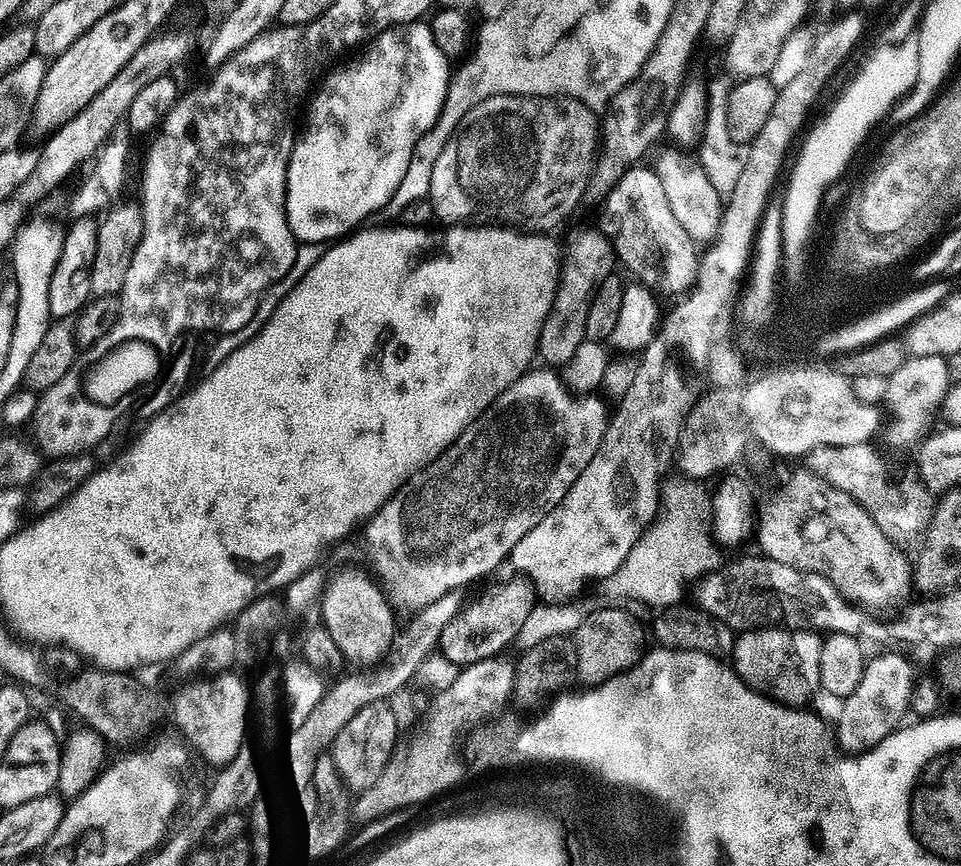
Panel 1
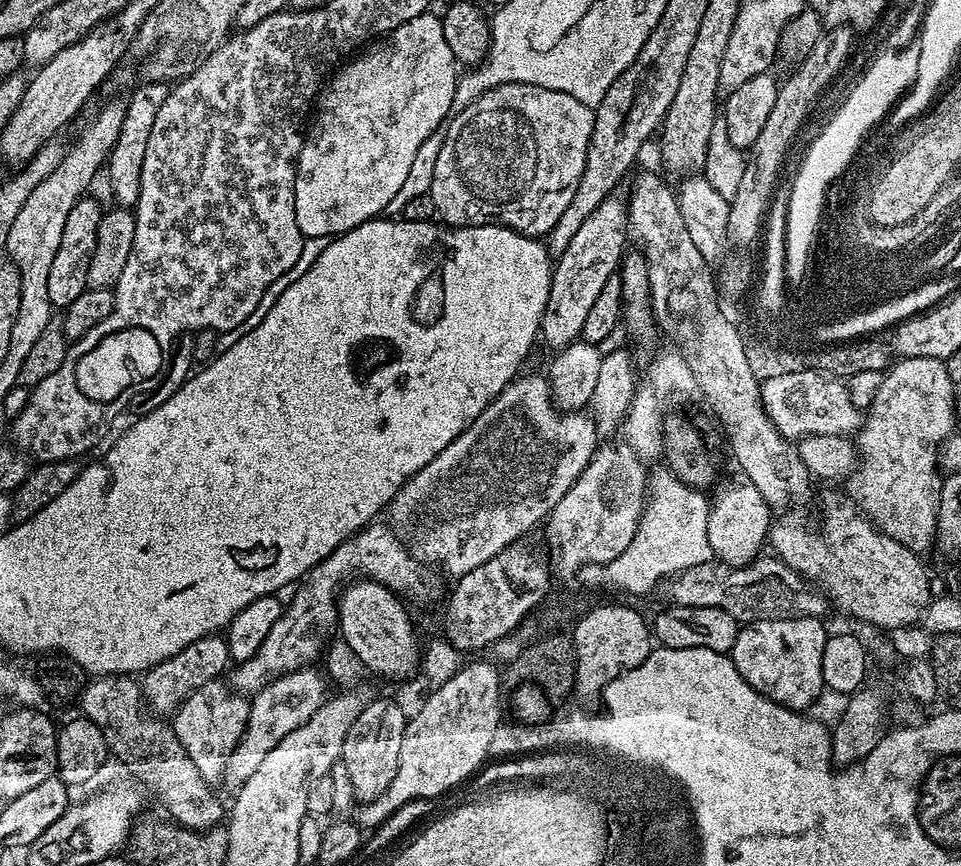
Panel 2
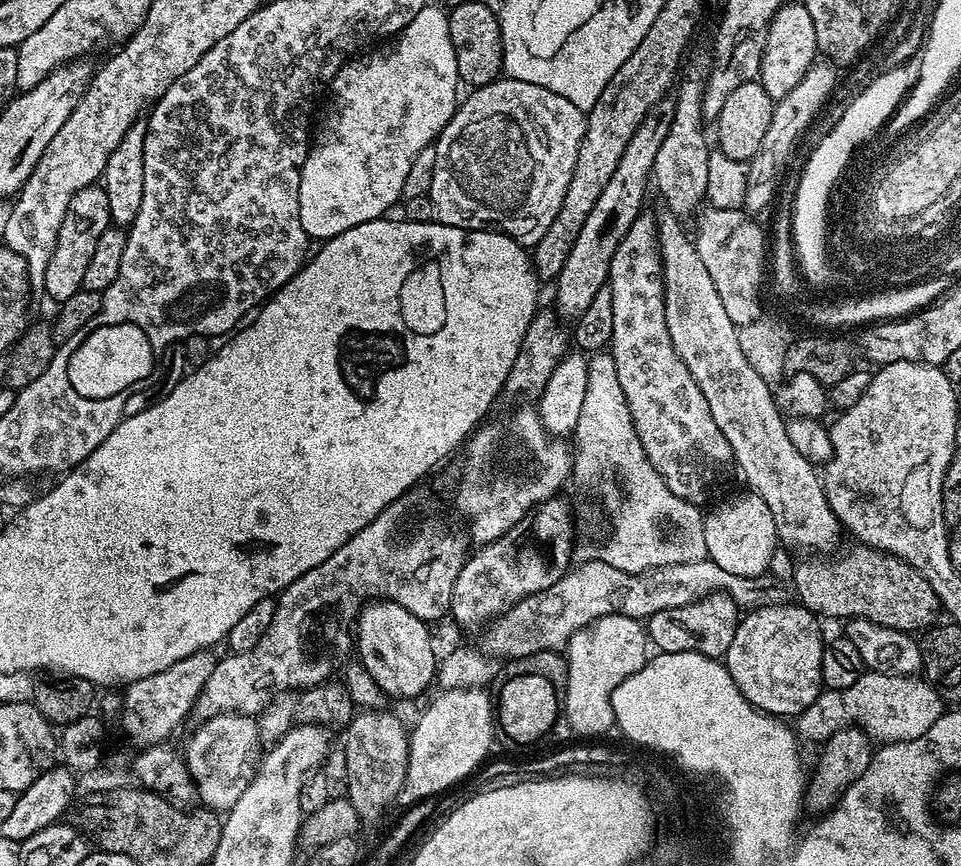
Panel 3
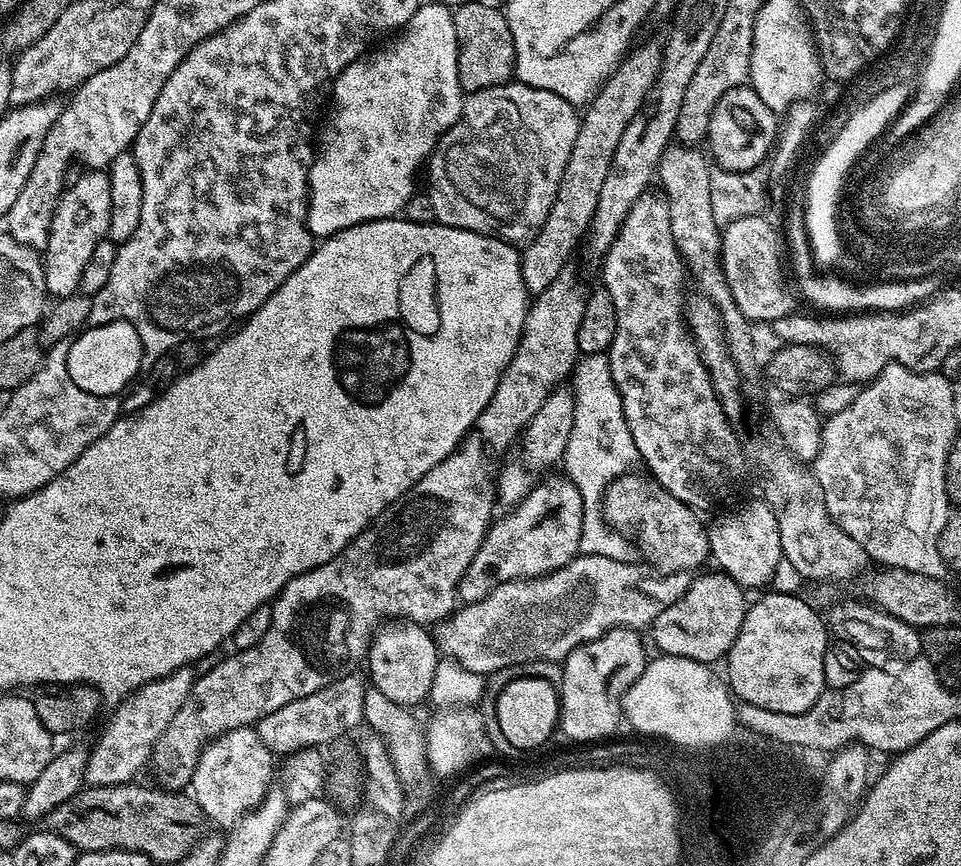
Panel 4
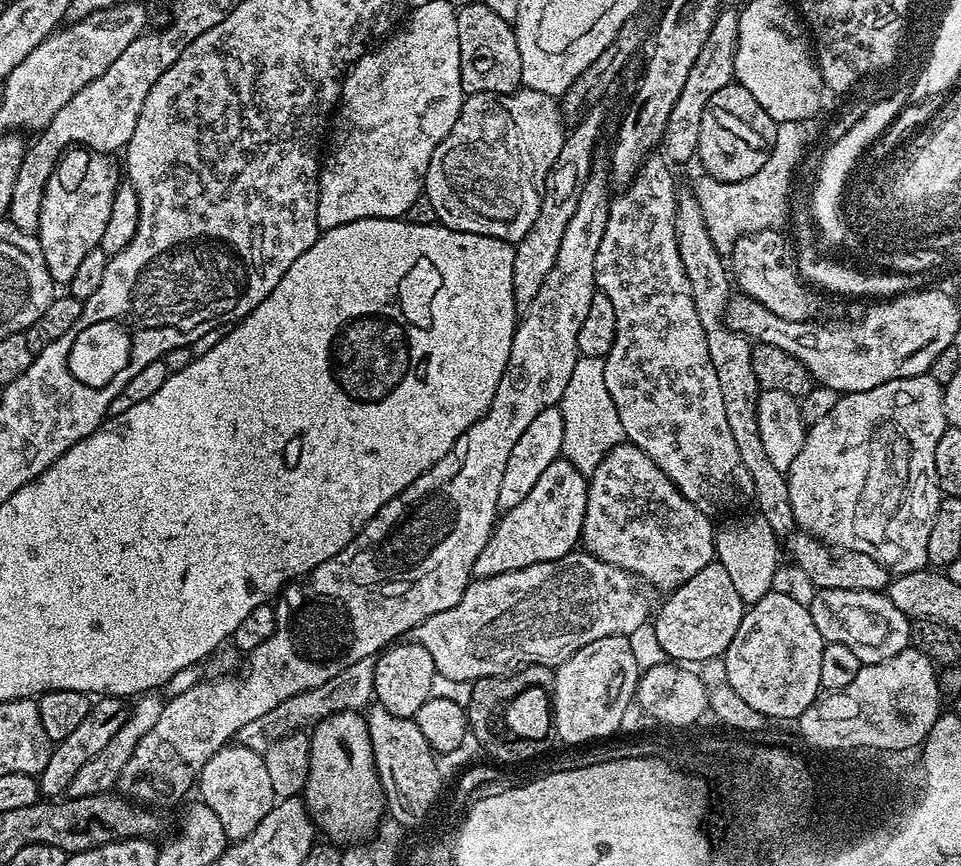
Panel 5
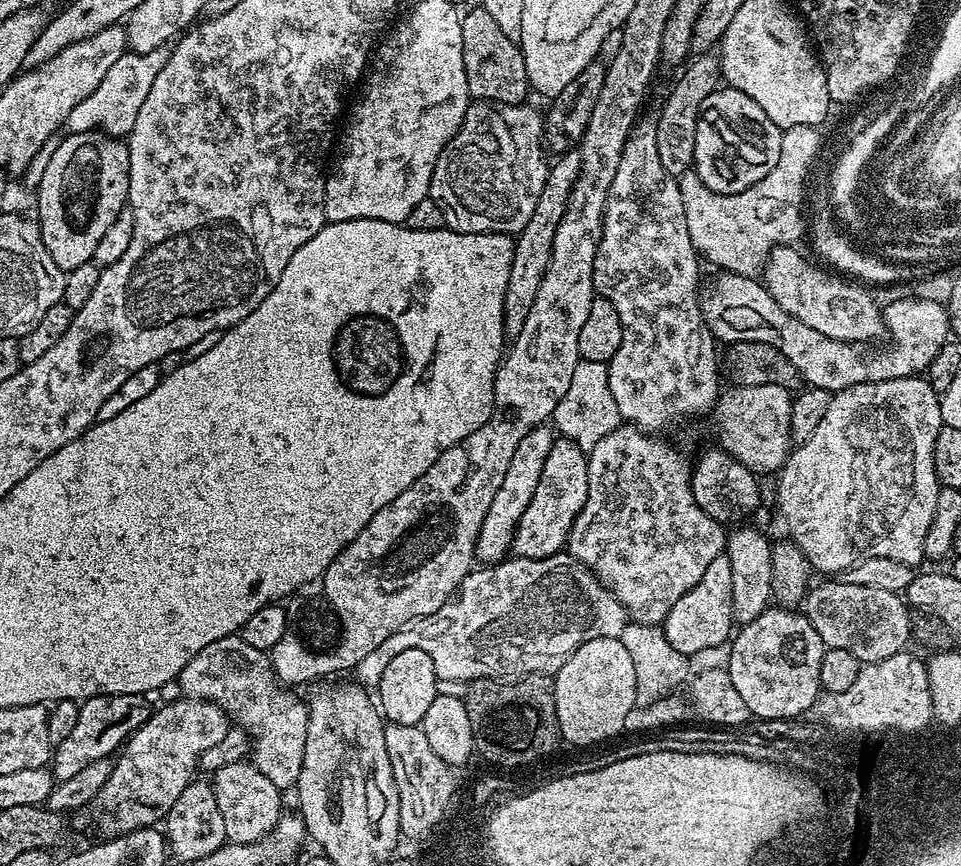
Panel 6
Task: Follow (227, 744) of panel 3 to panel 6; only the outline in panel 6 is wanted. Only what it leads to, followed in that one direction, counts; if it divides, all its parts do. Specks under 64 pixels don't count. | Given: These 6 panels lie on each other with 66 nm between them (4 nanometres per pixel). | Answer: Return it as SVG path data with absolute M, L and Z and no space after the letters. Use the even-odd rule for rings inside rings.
M239 760L228 766L222 766L214 774L211 786L216 795L218 810L222 810L222 823L226 825L227 843L253 844L256 840L263 838L280 821L282 815L282 809L280 809L281 789L276 788L274 782L270 782L270 778L266 778L266 774L262 774L262 770L258 770L250 762Z

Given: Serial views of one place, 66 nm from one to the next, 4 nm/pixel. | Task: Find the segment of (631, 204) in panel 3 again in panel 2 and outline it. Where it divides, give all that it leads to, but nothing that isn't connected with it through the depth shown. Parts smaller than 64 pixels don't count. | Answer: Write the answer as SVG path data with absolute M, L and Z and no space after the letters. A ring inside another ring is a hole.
M620 194L607 196L582 222L582 227L574 234L570 246L561 256L555 257L550 282L550 294L545 298L546 310L540 319L539 339L545 340L552 350L559 350L580 340L582 326L592 304L598 299L606 278L617 275L620 261L624 259L626 245L630 240L630 225L628 222L628 201Z

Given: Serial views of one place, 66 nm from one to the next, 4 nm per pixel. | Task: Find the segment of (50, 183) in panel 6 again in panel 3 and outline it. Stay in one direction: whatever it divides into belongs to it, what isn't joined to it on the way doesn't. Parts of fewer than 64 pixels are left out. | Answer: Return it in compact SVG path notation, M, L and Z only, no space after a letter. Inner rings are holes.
M103 187L83 188L78 190L78 194L74 194L74 198L70 198L70 206L66 206L66 218L62 218L62 226L58 230L54 254L50 254L50 266L46 266L45 297L49 296L56 300L57 305L61 305L66 302L66 298L74 298L74 294L83 289L86 266L90 266L94 245L98 238L102 238L102 230L106 230L111 224L110 207L107 206L107 195Z

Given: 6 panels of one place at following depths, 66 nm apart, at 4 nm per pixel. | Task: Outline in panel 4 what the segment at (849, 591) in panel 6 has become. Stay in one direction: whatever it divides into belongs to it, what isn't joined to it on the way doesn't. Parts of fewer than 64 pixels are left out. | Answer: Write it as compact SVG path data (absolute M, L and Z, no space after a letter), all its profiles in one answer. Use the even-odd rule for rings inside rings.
M846 600L838 603L827 612L826 622L835 639L850 641L867 667L887 667L892 664L892 660L909 660L921 655L923 651L919 629L864 600Z

